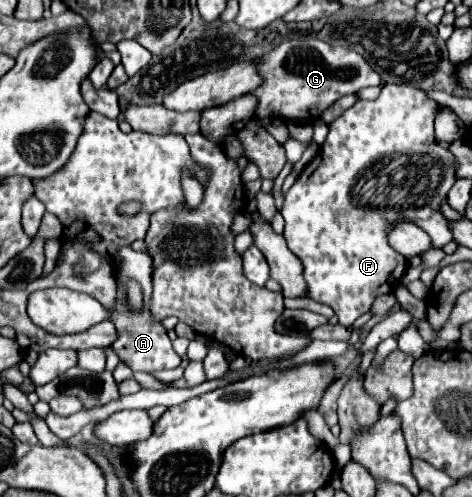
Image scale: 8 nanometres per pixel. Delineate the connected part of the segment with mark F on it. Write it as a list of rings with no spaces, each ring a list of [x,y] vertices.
[[[386,84],[376,100],[360,100],[360,102],[356,102],[352,108],[348,108],[340,118],[336,118],[330,124],[330,132],[328,132],[326,142],[320,146],[320,150],[314,156],[314,160],[302,170],[302,174],[300,174],[298,182],[294,184],[294,188],[290,188],[290,192],[284,194],[284,208],[282,208],[284,220],[286,220],[284,238],[288,242],[288,248],[302,260],[304,280],[306,280],[306,292],[308,292],[306,296],[310,300],[314,300],[314,302],[322,302],[322,304],[330,306],[336,312],[336,316],[338,316],[338,320],[340,320],[342,326],[352,326],[356,318],[360,318],[362,314],[366,314],[378,294],[392,292],[398,286],[402,274],[408,268],[407,259],[398,252],[394,252],[390,248],[390,244],[386,244],[386,228],[390,228],[390,224],[394,220],[414,220],[414,224],[418,224],[426,234],[430,234],[434,248],[442,248],[444,244],[450,242],[450,230],[446,228],[446,218],[438,210],[438,204],[446,198],[446,192],[456,182],[456,176],[454,176],[456,160],[450,154],[450,150],[438,146],[438,142],[434,138],[436,108],[438,108],[438,104],[434,100],[430,100],[422,90],[412,88],[410,84]]]

